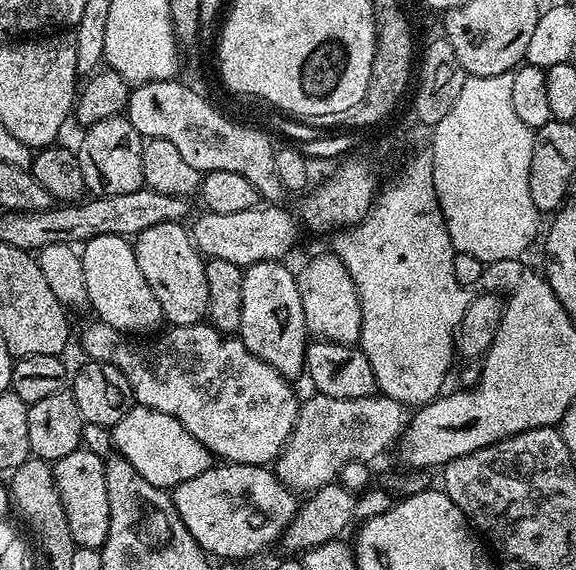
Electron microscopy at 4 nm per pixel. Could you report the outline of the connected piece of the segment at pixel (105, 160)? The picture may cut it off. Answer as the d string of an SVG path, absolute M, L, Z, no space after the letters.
M127 115L106 118L97 124L87 125L84 137L80 140L78 155L82 166L84 187L92 196L110 194L130 194L145 187L142 174L142 150L146 140L130 126Z

